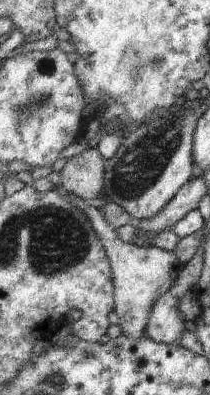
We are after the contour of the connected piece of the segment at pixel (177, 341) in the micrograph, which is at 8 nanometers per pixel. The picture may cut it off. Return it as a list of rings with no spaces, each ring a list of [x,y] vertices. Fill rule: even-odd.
[[[168,292],[152,307],[147,333],[149,338],[156,342],[182,347],[182,339],[188,332],[186,321],[180,310],[180,299],[174,298],[174,295]]]

